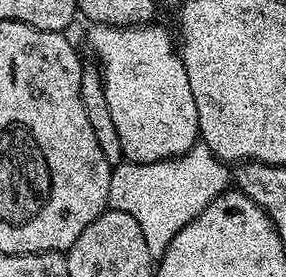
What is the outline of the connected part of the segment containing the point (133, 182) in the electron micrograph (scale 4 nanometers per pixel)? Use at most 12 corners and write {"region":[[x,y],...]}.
{"region":[[199,140],[178,158],[111,172],[108,209],[127,212],[160,260],[230,189]]}

